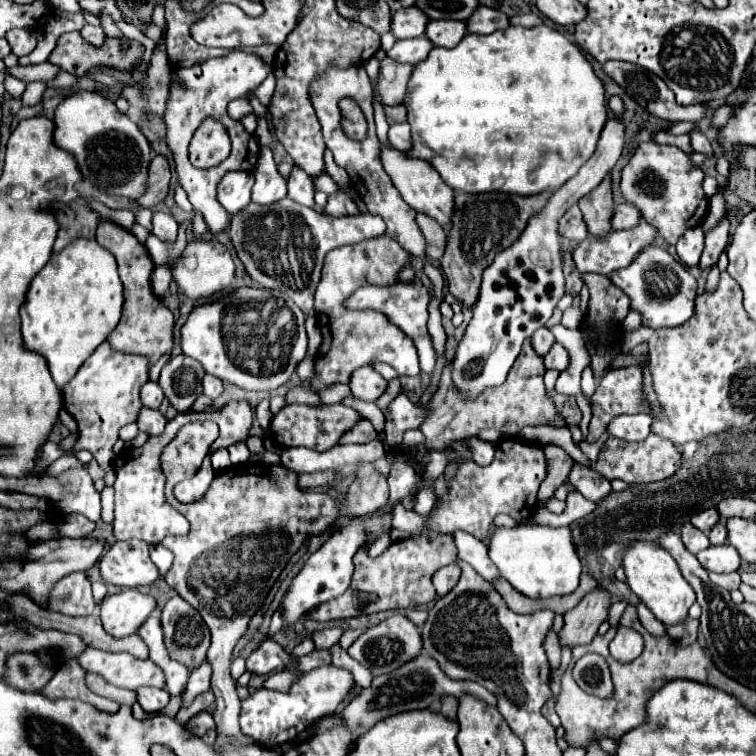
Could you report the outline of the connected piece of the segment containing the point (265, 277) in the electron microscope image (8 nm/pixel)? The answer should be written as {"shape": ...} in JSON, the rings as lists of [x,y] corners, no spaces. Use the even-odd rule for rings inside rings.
{"shape":[[[289,197],[267,207],[251,203],[241,213],[233,215],[229,225],[231,243],[245,265],[247,275],[259,287],[277,289],[291,297],[305,317],[315,317],[313,293],[321,279],[325,253],[341,245],[355,245],[381,235],[385,235],[385,223],[381,217],[371,213],[359,213],[357,217],[329,217],[303,207]]]}

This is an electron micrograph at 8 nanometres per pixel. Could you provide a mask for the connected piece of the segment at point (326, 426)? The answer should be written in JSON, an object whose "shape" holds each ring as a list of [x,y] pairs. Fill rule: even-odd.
{"shape":[[[291,403],[285,405],[271,421],[271,431],[277,445],[281,447],[309,447],[309,449],[319,449],[319,437],[325,435],[325,449],[335,447],[341,439],[343,433],[353,429],[361,421],[361,415],[357,411],[351,411],[345,405],[321,405],[321,407],[309,407],[309,405],[299,405]]]}

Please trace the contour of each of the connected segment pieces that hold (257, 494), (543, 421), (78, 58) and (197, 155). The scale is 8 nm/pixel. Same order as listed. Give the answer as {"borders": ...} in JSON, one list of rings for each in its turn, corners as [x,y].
{"borders":[[[[245,463],[221,471],[213,479],[213,485],[203,501],[189,505],[179,503],[175,497],[169,501],[189,519],[191,531],[187,537],[169,536],[161,543],[175,555],[173,567],[165,575],[165,581],[201,613],[211,631],[207,659],[213,667],[211,691],[215,693],[215,745],[251,743],[239,729],[241,699],[235,693],[235,681],[229,671],[231,651],[245,633],[251,615],[261,607],[289,557],[299,551],[305,537],[331,529],[341,517],[357,517],[383,507],[385,495],[387,483],[385,475],[379,471],[369,471],[363,477],[357,473],[349,491],[339,501],[327,493],[301,489],[297,485],[297,473],[285,467]]],[[[527,341],[523,345],[523,351],[519,353],[515,365],[511,367],[511,371],[507,375],[507,381],[503,385],[499,385],[499,387],[487,389],[475,401],[469,401],[463,395],[457,395],[455,393],[457,389],[453,389],[449,365],[447,365],[443,369],[443,375],[441,375],[437,393],[423,405],[423,409],[425,409],[427,417],[443,417],[443,415],[451,415],[451,419],[455,417],[457,419],[457,439],[473,437],[479,429],[485,429],[485,427],[497,429],[503,439],[515,439],[515,437],[519,437],[521,429],[523,427],[529,427],[529,425],[567,427],[567,421],[557,411],[551,395],[545,389],[543,373],[545,373],[543,359],[531,349],[531,345]]],[[[71,31],[71,33],[65,33],[59,37],[57,41],[57,47],[53,49],[53,53],[49,55],[49,61],[53,65],[57,65],[59,69],[75,75],[75,77],[83,77],[83,73],[87,73],[89,69],[95,69],[95,67],[109,67],[109,69],[119,69],[119,71],[131,71],[135,61],[143,55],[145,47],[139,43],[139,41],[129,41],[129,47],[123,51],[121,47],[121,41],[115,39],[115,37],[105,37],[105,43],[101,47],[95,47],[91,43],[87,43],[79,31]]],[[[207,119],[197,129],[189,145],[189,159],[195,167],[213,167],[219,165],[225,157],[229,157],[229,151],[231,141],[223,125],[219,125],[213,119]]]]}

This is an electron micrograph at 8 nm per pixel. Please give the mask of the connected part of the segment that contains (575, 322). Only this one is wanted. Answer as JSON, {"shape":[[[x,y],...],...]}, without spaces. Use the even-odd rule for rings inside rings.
{"shape":[[[575,299],[573,307],[567,309],[567,311],[563,311],[563,327],[575,329],[575,327],[581,325],[581,321],[583,321],[583,315],[581,315],[581,311],[579,311],[579,301]]]}

